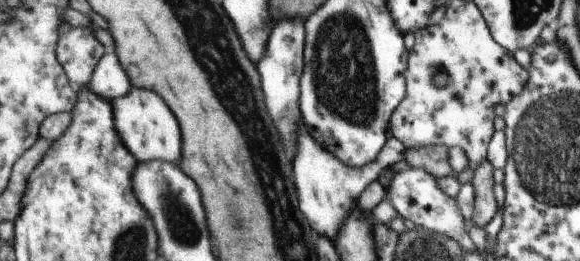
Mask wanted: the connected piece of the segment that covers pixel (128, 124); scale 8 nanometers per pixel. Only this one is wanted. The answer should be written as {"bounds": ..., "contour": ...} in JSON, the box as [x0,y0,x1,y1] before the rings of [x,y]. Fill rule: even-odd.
{"bounds":[112,89,182,162],"contour":[[[133,89],[123,96],[112,100],[115,110],[115,125],[123,143],[137,158],[138,162],[144,160],[168,160],[178,162],[182,158],[182,130],[178,118],[172,114],[170,106],[152,90]]]}

